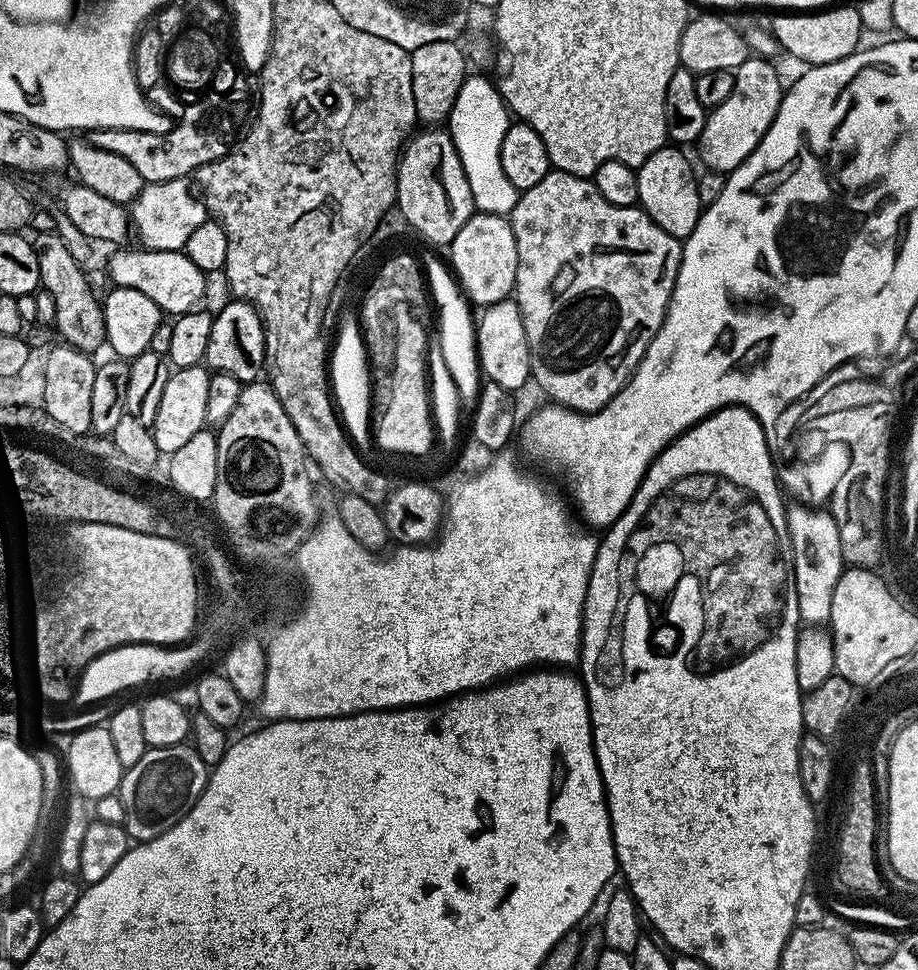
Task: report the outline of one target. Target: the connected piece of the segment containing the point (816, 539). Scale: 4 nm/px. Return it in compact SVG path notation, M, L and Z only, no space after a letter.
M789 511L788 535L792 542L792 565L796 575L796 593L801 619L808 622L822 622L832 615L834 586L845 567L844 555L840 549L838 526L831 511L798 513Z

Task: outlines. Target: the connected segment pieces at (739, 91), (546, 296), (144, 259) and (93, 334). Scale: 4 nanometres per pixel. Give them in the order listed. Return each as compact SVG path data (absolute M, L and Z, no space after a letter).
M750 56L735 73L734 90L730 98L726 98L722 106L708 112L708 120L698 141L700 160L705 164L703 167L721 174L734 171L756 148L772 125L784 93L783 83L780 84L775 68L766 60Z
M549 170L546 178L542 178L542 182L538 182L538 186L530 186L519 193L514 210L510 213L510 223L512 240L516 243L518 250L518 270L514 274L514 299L520 308L522 326L526 330L528 361L532 364L531 379L534 384L536 380L537 386L546 395L552 396L548 398L577 412L587 414L606 406L632 377L632 371L638 367L645 350L648 349L650 342L656 337L662 326L672 291L676 285L676 275L680 269L681 241L666 234L666 230L662 230L662 226L658 226L651 220L644 213L643 208L614 206L610 202L606 202L606 198L602 198L602 194L598 194L598 186L591 179L555 170Z
M116 250L112 257L108 260L108 276L111 282L118 288L133 288L134 290L142 290L142 294L146 294L146 298L154 298L154 302L160 308L161 313L179 314L189 311L193 307L192 304L204 292L205 273L201 272L198 266L194 266L194 262L190 262L190 258L180 250L152 250L156 252L120 252L124 250Z
M41 235L38 240L39 254L38 270L43 291L54 298L56 311L55 331L60 331L60 336L65 345L71 346L78 352L96 354L96 351L106 344L104 335L104 310L101 301L96 300L84 272L80 269L78 261L72 257L72 252L59 240L59 235Z

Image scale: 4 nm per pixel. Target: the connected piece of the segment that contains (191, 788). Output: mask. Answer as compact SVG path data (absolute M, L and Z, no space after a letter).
M191 743L149 748L138 762L134 762L134 766L123 769L120 777L118 795L124 807L124 831L133 841L143 842L173 828L204 792L209 771L209 765L198 758Z

